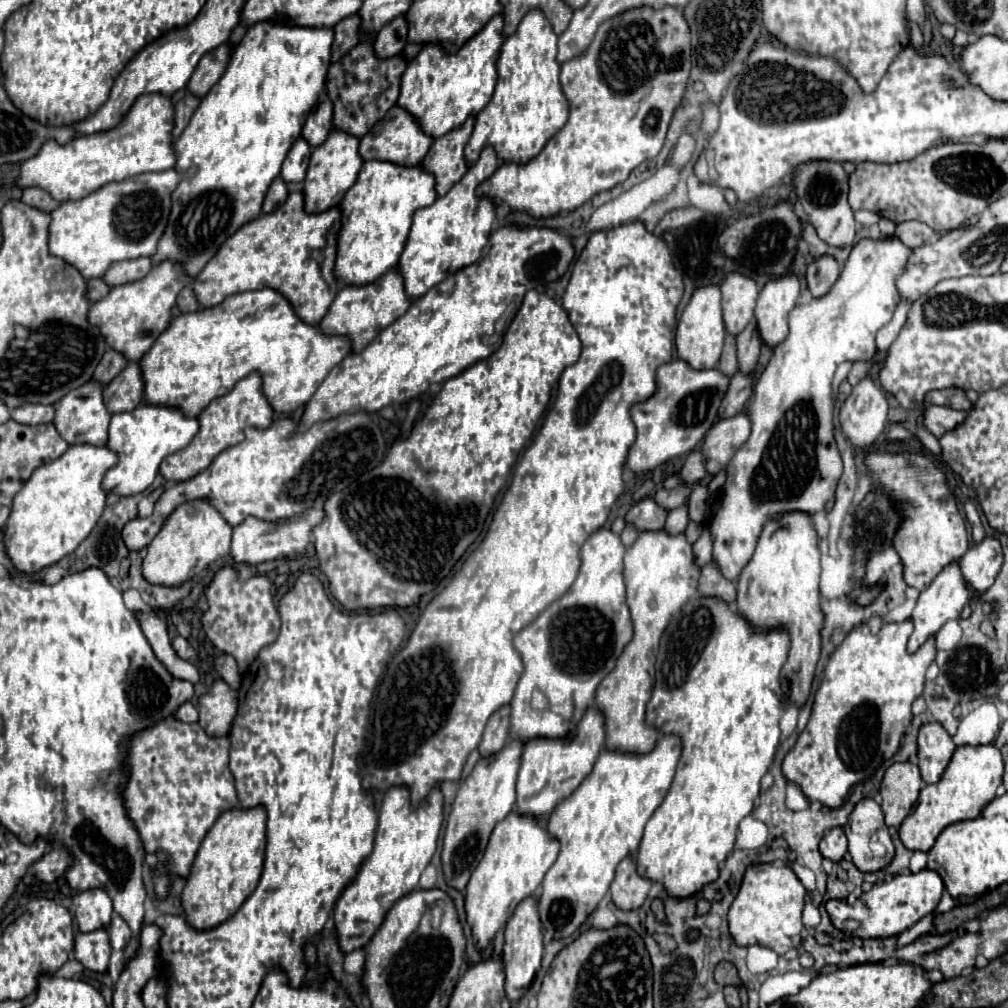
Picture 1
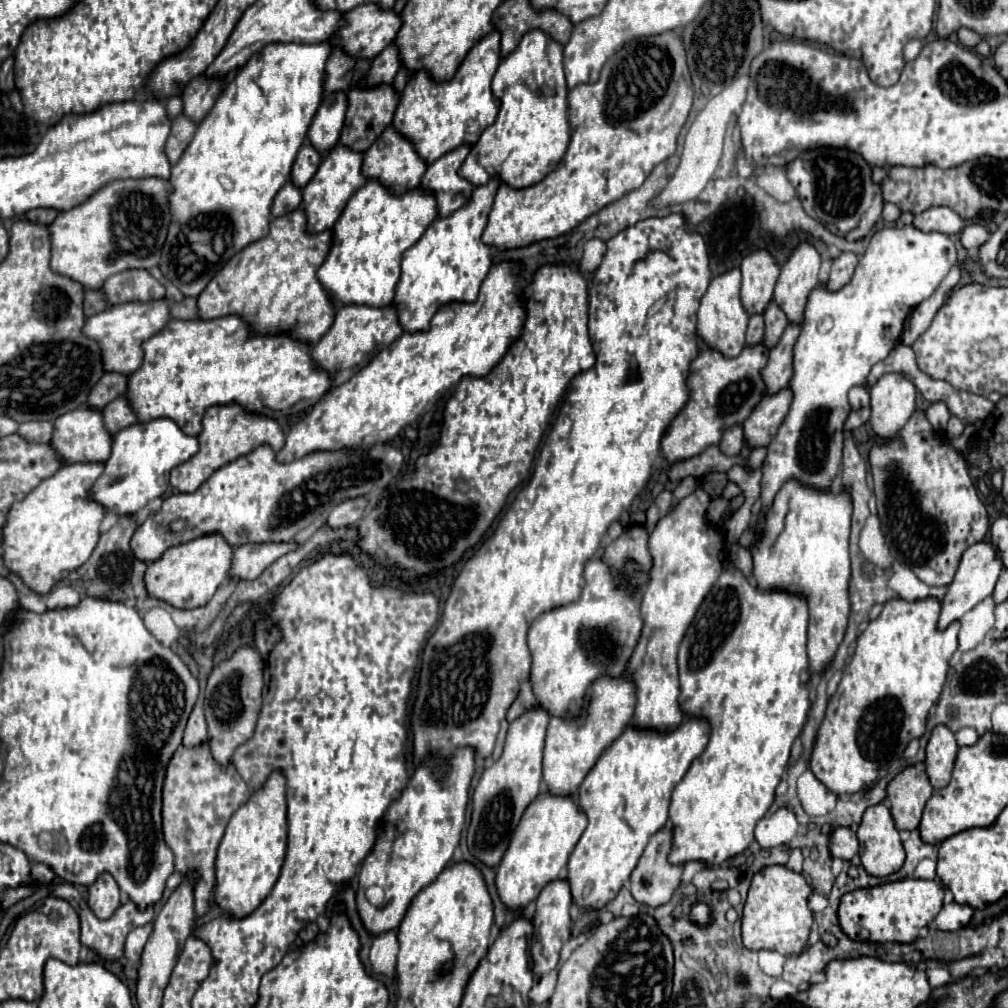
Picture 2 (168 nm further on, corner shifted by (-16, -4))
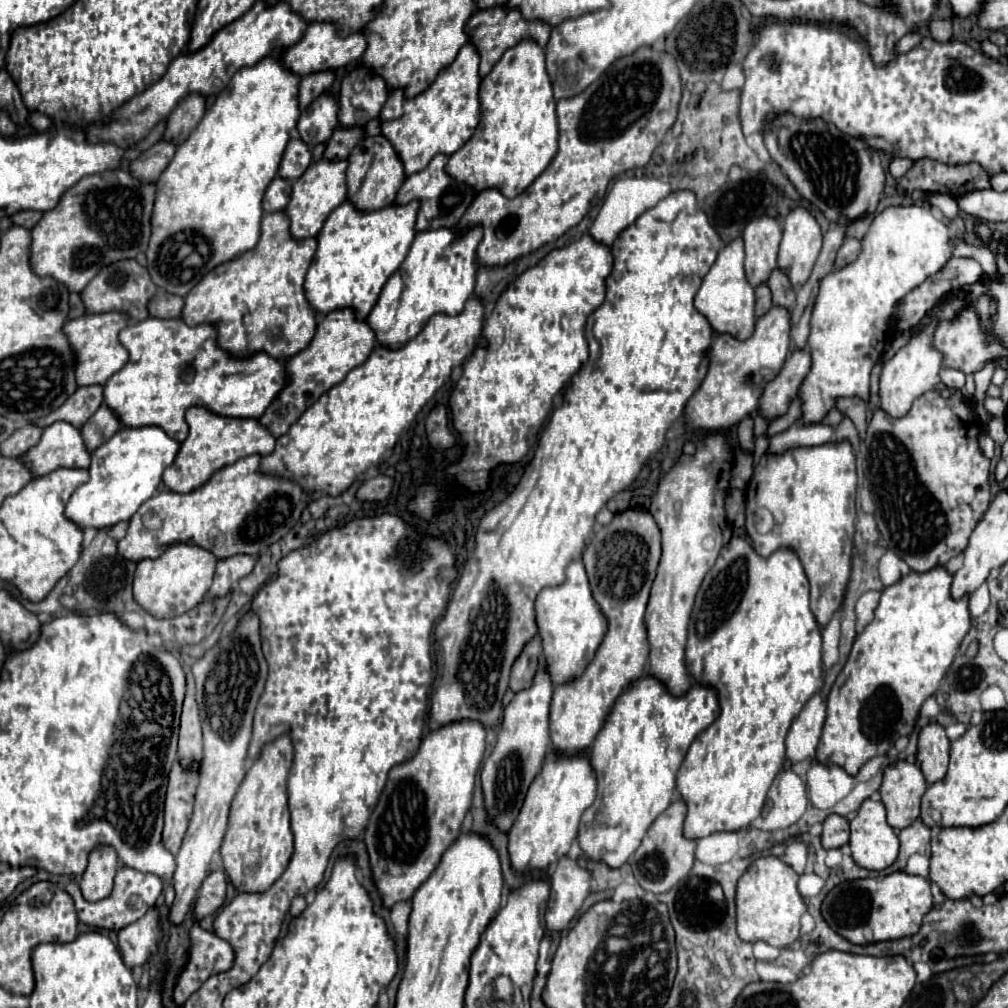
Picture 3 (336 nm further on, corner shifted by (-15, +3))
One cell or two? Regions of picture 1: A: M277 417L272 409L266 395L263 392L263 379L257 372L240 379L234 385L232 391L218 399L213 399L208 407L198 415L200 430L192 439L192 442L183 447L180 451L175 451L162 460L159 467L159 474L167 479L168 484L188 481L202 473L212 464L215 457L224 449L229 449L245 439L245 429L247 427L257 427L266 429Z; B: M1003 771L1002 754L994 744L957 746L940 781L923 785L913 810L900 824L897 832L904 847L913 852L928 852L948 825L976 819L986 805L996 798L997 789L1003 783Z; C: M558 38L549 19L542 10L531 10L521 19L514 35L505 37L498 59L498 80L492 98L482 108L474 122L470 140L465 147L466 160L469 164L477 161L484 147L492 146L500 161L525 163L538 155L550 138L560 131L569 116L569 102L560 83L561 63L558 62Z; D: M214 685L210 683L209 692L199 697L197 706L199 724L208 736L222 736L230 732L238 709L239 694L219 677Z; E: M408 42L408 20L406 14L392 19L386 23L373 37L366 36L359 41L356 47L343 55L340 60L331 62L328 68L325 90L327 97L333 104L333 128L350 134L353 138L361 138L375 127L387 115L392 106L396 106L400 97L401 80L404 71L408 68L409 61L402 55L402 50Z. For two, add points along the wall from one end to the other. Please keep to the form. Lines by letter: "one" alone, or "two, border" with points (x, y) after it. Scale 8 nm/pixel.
A: one
B: one
C: one
D: one
E: two, border (372, 37), (372, 49), (378, 57), (386, 58), (399, 52), (401, 53)

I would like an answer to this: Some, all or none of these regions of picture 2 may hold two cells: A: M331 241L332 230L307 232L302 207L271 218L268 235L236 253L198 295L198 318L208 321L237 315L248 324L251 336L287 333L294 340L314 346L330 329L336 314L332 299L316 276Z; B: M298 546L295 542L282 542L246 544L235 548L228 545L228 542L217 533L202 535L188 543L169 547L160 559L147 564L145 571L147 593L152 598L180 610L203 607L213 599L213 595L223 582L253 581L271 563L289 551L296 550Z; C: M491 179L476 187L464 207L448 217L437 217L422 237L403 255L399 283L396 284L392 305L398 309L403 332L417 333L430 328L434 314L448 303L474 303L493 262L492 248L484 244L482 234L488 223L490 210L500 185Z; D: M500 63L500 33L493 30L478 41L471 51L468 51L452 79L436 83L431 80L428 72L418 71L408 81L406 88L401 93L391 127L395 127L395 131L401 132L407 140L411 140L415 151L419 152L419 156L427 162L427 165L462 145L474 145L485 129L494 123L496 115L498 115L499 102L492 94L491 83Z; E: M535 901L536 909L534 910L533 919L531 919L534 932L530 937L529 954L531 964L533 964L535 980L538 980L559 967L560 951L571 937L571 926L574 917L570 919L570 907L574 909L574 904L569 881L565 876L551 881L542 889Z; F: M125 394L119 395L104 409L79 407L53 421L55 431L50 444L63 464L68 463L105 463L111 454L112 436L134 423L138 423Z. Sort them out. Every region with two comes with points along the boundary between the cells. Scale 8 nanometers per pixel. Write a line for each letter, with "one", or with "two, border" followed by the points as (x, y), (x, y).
A: one
B: two, border (235, 548), (227, 573), (228, 579)
C: one
D: one
E: one
F: two, border (101, 410), (103, 425), (113, 435)

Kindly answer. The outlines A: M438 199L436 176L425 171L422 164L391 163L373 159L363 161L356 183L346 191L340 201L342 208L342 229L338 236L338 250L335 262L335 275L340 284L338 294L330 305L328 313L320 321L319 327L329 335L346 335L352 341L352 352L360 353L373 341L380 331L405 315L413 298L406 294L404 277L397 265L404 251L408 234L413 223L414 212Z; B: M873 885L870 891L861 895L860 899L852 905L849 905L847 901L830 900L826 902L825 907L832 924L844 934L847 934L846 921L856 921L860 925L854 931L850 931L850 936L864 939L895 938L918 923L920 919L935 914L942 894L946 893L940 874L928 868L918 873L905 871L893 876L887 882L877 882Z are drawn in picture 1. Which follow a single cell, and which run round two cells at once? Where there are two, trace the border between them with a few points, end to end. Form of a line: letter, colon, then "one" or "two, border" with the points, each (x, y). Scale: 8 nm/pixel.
A: two, border (396, 265), (394, 264), (370, 282), (363, 284), (343, 283), (340, 285)
B: one

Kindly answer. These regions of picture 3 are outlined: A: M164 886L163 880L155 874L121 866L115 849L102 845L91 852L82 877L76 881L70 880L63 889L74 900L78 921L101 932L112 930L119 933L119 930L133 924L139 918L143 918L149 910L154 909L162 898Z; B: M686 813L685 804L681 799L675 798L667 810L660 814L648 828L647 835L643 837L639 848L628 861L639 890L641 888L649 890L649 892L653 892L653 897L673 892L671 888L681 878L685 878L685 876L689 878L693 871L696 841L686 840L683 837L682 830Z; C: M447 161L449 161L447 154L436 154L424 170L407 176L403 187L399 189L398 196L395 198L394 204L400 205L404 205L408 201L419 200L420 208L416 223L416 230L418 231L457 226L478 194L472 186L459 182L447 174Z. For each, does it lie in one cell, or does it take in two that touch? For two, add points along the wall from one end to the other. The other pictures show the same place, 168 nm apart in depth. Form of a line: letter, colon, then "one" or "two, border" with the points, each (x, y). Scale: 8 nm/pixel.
A: two, border (121, 866), (114, 875), (110, 894), (96, 901), (88, 901), (82, 895), (77, 880)
B: one
C: one

